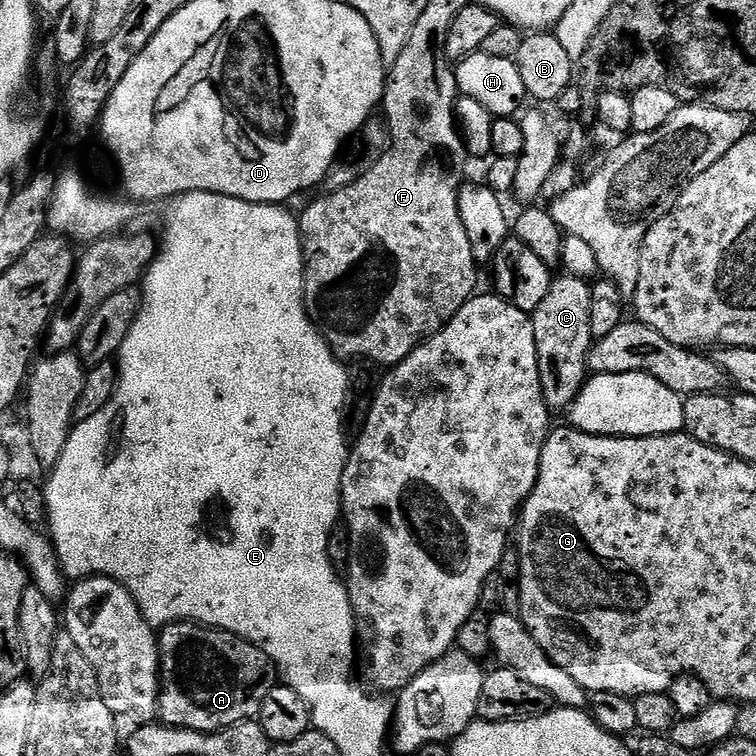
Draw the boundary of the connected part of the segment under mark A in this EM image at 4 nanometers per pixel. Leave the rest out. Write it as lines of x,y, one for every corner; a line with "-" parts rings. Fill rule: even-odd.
190,620
166,624
158,632
160,697
158,716
171,728
223,732
243,720
256,720
266,694
278,684
278,669
251,640

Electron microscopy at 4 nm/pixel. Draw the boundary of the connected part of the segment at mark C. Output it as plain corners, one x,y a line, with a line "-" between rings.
560,274
553,279
546,298
531,312
534,342
538,350
538,370
546,406
553,412
563,413
589,379
588,355
594,343
590,330
590,294
592,284
587,280

